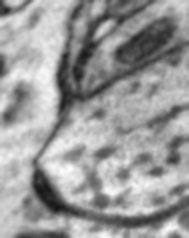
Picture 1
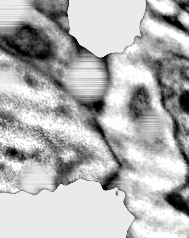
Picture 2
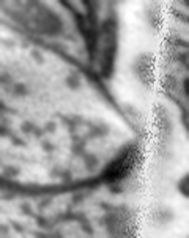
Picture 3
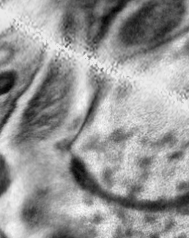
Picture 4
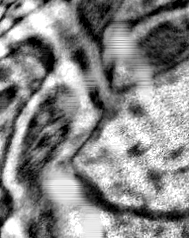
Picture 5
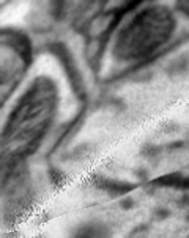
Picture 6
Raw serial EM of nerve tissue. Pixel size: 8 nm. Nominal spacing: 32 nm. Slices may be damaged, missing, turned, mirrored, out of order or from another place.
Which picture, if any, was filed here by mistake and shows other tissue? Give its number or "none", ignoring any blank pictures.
none

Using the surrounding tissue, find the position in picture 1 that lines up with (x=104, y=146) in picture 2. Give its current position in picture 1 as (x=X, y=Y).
(x=52, y=143)

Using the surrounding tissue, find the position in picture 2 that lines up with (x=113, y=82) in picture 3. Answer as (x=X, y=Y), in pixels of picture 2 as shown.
(x=102, y=114)

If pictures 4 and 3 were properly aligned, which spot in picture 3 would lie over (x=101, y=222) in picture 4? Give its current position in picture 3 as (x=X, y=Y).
(x=99, y=208)

